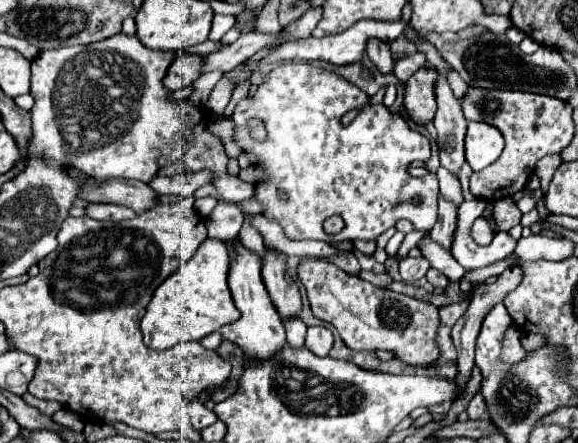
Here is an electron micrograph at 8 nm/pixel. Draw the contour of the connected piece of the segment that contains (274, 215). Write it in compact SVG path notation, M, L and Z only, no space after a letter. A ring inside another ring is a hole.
M287 62L265 78L265 82L259 86L253 98L243 98L235 108L233 122L235 122L235 138L239 146L245 152L255 152L261 158L259 164L267 170L267 178L265 178L267 182L261 180L255 186L255 196L265 208L265 216L269 220L279 222L287 238L293 240L313 238L325 242L341 242L341 240L357 240L357 238L375 240L381 232L391 228L399 218L407 218L415 226L415 230L423 230L423 232L429 232L435 226L437 222L435 202L439 196L437 176L429 174L429 176L413 178L407 174L409 162L429 160L431 156L429 138L411 130L407 122L401 118L401 114L391 114L389 108L385 108L383 104L367 106L367 102L369 96L357 86L343 80L341 76L327 70L319 70L311 64ZM355 108L359 108L359 114L349 126L343 126L341 124L343 114ZM251 118L263 120L263 126L267 130L267 138L261 144L253 144L253 138L249 134L247 122ZM279 190L287 194L287 202L277 202ZM415 194L421 194L423 198L419 206L413 206L411 202ZM333 214L339 214L345 220L345 228L339 234L325 234L323 222Z

